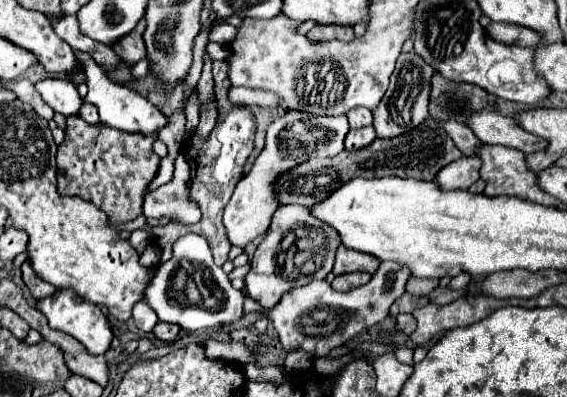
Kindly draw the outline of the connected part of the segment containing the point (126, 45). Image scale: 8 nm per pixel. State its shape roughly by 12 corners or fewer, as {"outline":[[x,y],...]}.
{"outline":[[145,20],[121,38],[113,50],[127,64],[147,56]]}

